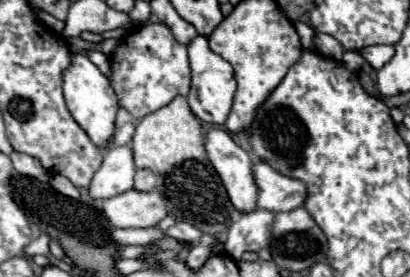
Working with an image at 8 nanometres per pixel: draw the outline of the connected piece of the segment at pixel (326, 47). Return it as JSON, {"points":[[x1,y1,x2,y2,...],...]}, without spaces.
{"points":[[315,33,313,45,315,45,315,49,317,49,321,55,325,55,325,57,331,57,331,59,335,59,335,61,341,61,341,57,343,57,343,47,341,47,341,43,339,43,337,39,333,39,331,35]]}

